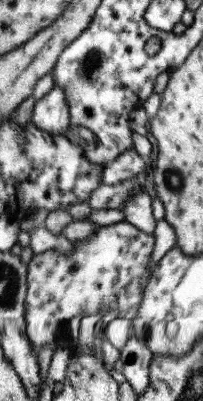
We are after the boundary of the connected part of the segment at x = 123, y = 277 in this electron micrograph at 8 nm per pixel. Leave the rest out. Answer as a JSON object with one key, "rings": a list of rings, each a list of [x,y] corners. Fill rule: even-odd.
{"rings":[[[119,221],[111,225],[97,225],[91,235],[85,239],[73,241],[73,251],[65,255],[58,250],[49,249],[40,253],[33,253],[33,257],[26,264],[26,289],[25,289],[25,332],[31,348],[39,352],[43,346],[51,346],[53,351],[59,346],[71,348],[73,344],[67,341],[65,335],[66,323],[73,316],[91,316],[101,310],[101,314],[115,312],[115,318],[133,320],[139,312],[143,299],[143,286],[151,274],[152,268],[147,267],[149,254],[154,244],[154,236],[135,228],[129,222]]]}

